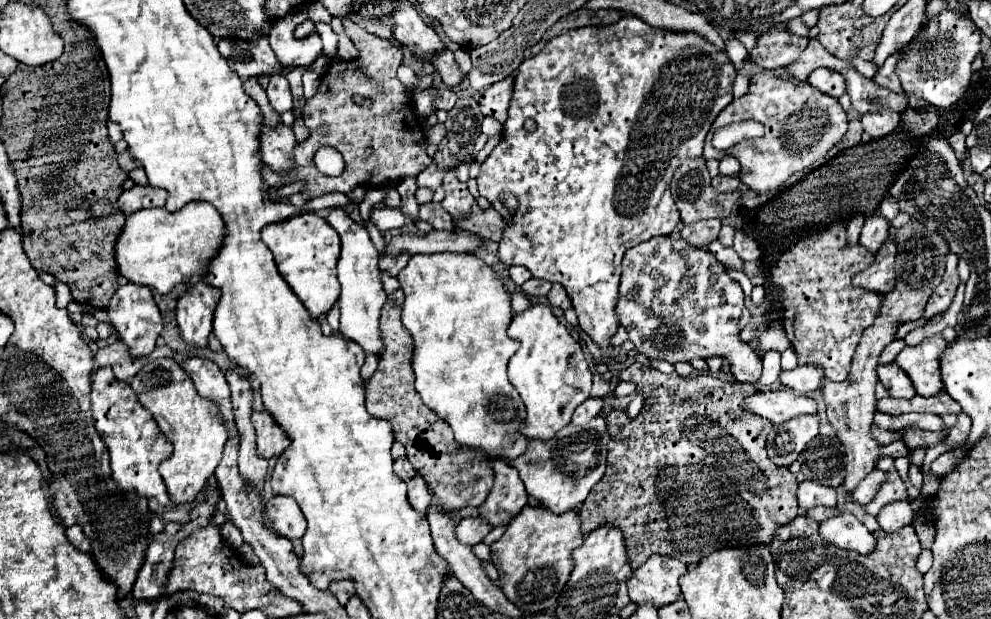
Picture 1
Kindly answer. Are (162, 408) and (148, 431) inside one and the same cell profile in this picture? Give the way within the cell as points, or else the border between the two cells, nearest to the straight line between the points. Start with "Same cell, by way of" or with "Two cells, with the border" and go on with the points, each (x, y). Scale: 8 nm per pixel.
Two cells, with the border (130, 386), (137, 394), (140, 404), (152, 413), (164, 436), (173, 442), (172, 455), (160, 464), (159, 470)

